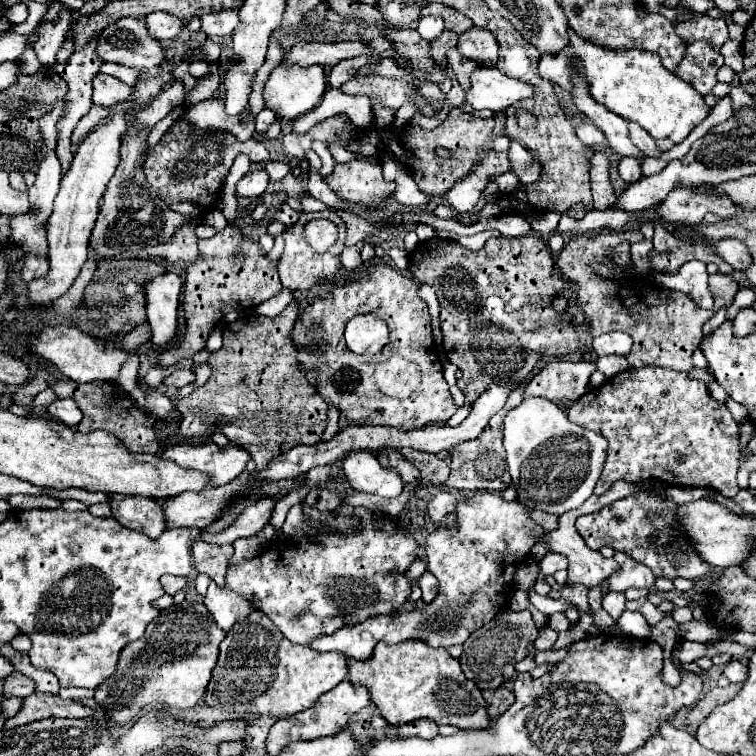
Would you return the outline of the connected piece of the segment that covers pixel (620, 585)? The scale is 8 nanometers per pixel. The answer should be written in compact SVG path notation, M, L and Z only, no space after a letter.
M615 553L613 559L619 563L619 569L609 579L605 579L605 583L601 583L603 587L615 593L625 593L631 587L653 587L655 575L649 571L649 567L637 563L635 559L629 559L625 553Z

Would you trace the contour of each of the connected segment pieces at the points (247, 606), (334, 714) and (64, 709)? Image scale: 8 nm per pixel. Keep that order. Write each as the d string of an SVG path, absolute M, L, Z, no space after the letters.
M213 581L209 585L209 591L207 591L203 603L223 631L229 631L233 627L233 623L245 619L245 615L255 611L253 599L243 599L241 595L237 595L229 589L219 589Z
M347 681L339 683L335 689L323 693L317 703L303 711L303 713L295 713L291 717L283 717L277 719L277 723L271 727L269 731L269 739L267 739L267 751L271 755L279 755L281 747L287 747L293 741L309 741L309 739L317 739L317 737L327 737L327 735L337 735L347 727L347 721L359 713L361 709L365 709L369 705L369 691L365 687L353 687Z
M35 691L33 695L23 699L21 711L7 719L3 729L13 729L13 727L21 727L39 719L47 719L47 717L73 717L73 719L81 719L81 717L89 717L93 715L93 711L77 701L71 699L61 699L59 695L49 695L49 693L39 693Z

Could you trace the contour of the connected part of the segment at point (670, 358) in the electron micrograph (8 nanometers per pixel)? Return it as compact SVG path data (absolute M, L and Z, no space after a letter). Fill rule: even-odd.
M625 231L625 233L605 233L597 237L573 237L563 251L559 253L559 269L563 275L577 285L577 307L583 313L585 321L591 327L591 335L597 337L601 331L625 331L633 337L633 349L627 355L631 367L661 365L673 371L689 371L693 367L693 351L703 339L703 325L717 313L719 307L731 305L737 283L723 273L709 275L709 289L715 299L713 309L705 311L697 307L685 293L667 289L667 287L647 287L632 284L625 277L625 269L615 265L607 257L609 249L615 249L619 243L627 241L629 245L643 241L643 233Z

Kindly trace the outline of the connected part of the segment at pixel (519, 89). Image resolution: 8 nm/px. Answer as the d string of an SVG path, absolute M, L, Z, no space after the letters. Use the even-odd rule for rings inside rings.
M479 67L471 75L471 89L465 91L467 103L473 109L489 109L493 113L505 111L517 101L533 97L533 85L511 79L497 67Z

